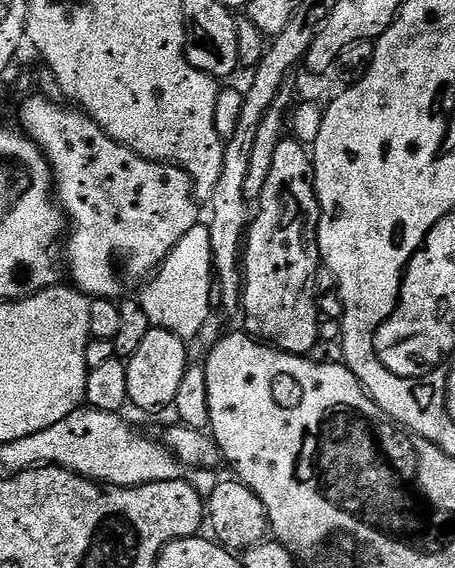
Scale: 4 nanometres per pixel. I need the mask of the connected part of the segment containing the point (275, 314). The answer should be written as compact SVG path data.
M285 137L274 153L274 165L270 165L270 177L262 189L254 218L246 234L246 246L242 251L243 304L242 320L247 334L273 346L277 351L287 351L289 355L307 356L310 349L320 342L320 319L316 316L316 295L312 292L312 278L316 266L321 266L320 242L320 202L316 199L316 176L314 163L306 152L305 144L293 137Z

